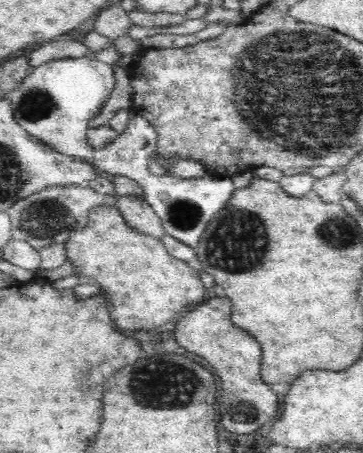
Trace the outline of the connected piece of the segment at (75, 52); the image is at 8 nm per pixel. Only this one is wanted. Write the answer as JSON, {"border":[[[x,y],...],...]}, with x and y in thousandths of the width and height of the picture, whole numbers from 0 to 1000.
{"border":[[[160,88],[160,93],[138,93],[138,97],[121,97],[110,106],[99,106],[88,119],[83,119],[83,143],[91,148],[110,148],[127,137],[149,135],[157,130],[182,128],[215,128],[223,130],[231,124],[251,124],[256,110],[234,93],[218,93],[209,88]]]}

